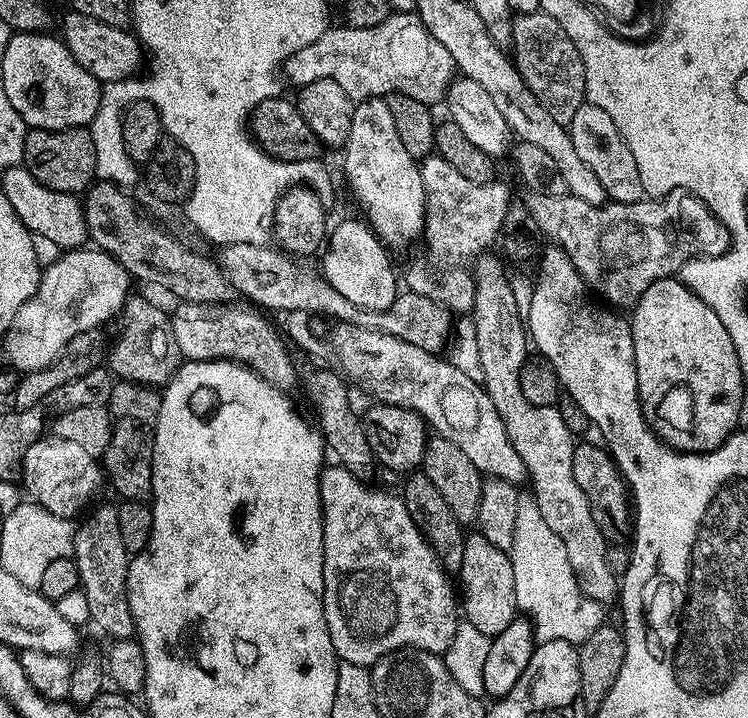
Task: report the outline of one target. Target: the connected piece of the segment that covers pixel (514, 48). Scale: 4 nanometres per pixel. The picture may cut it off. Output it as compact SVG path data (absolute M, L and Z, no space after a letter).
M545 12L519 13L514 19L510 56L526 86L530 86L534 98L546 106L546 114L550 114L554 122L565 126L574 122L578 106L586 102L586 74L574 42L566 38L566 30L562 30L562 26L558 26L558 22Z

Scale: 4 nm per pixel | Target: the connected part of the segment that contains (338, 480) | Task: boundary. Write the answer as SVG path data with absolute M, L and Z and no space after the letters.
M328 466L320 474L320 497L322 498L322 514L324 515L324 617L326 626L330 630L330 642L334 646L337 657L346 663L354 663L360 667L371 669L386 656L401 650L415 650L417 652L444 653L454 642L456 627L460 625L458 615L458 596L452 593L450 574L442 567L440 560L429 546L428 540L414 526L414 518L410 518L410 510L406 510L403 499L392 492L375 492L363 479L355 476L350 470L341 466Z

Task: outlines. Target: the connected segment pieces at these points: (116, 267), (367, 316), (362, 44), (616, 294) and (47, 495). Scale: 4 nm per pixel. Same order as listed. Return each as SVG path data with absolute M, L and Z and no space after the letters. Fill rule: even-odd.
M85 246L65 251L52 265L45 267L40 274L38 290L18 310L14 327L3 337L4 356L13 364L17 373L23 374L50 367L64 352L65 346L76 334L99 329L111 316L119 317L130 295L130 277L128 271L113 256L101 252L95 246Z
M225 244L219 249L218 263L225 278L232 284L235 293L250 301L262 310L273 308L276 312L287 314L294 310L306 310L313 314L320 311L334 316L334 320L345 324L357 324L363 328L373 328L391 336L402 338L427 352L439 353L440 347L449 343L454 332L454 316L447 308L434 303L430 298L422 298L417 292L401 291L396 301L381 312L367 312L354 302L348 302L321 279L304 268L299 268L291 255L277 250L268 244ZM296 263L296 264L295 264ZM244 295L244 296L242 296Z
M393 11L386 22L378 26L329 27L318 42L310 42L310 46L295 52L286 65L287 79L289 76L296 86L329 80L338 82L354 102L375 96L386 98L391 92L401 92L429 106L436 106L439 100L441 103L447 97L448 87L457 72L454 58L450 58L446 46L426 30L415 11Z
M673 194L667 198L645 198L633 204L615 202L591 204L582 202L582 198L574 198L569 195L533 195L532 201L528 200L526 205L532 218L536 220L539 231L544 236L548 235L552 239L549 241L568 255L585 285L593 293L596 291L601 296L601 298L599 297L601 301L609 300L609 302L604 302L609 305L617 304L617 306L612 305L617 309L628 310L640 301L642 294L646 294L646 290L654 282L675 277L686 261L700 257L719 257L725 247L726 240L718 227L715 216L705 214L697 207L698 209L690 209L680 220L680 198L679 195Z
M44 434L24 451L20 463L20 475L24 480L27 490L32 494L31 499L44 509L58 517L73 519L104 484L103 467L101 463L88 452L85 452L77 443L60 438L53 434Z

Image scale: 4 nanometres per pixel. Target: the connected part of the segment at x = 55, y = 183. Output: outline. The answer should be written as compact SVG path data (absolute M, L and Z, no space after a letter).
M87 127L63 128L62 130L42 130L33 128L26 134L24 143L24 162L22 167L42 186L59 192L83 194L92 187L96 180L95 135Z

